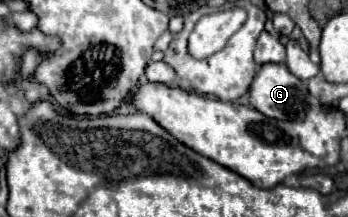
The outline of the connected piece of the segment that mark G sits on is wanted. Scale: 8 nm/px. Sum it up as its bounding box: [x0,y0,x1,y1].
[250,64,308,120]

